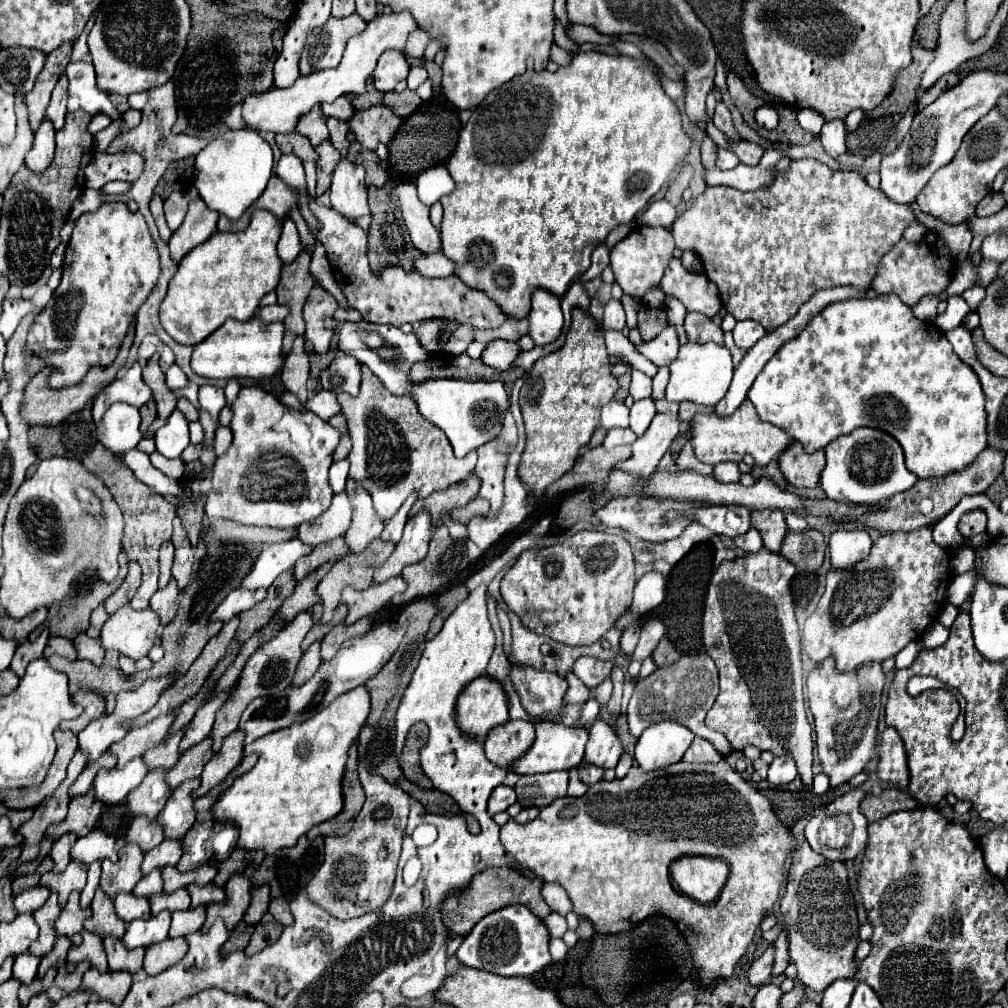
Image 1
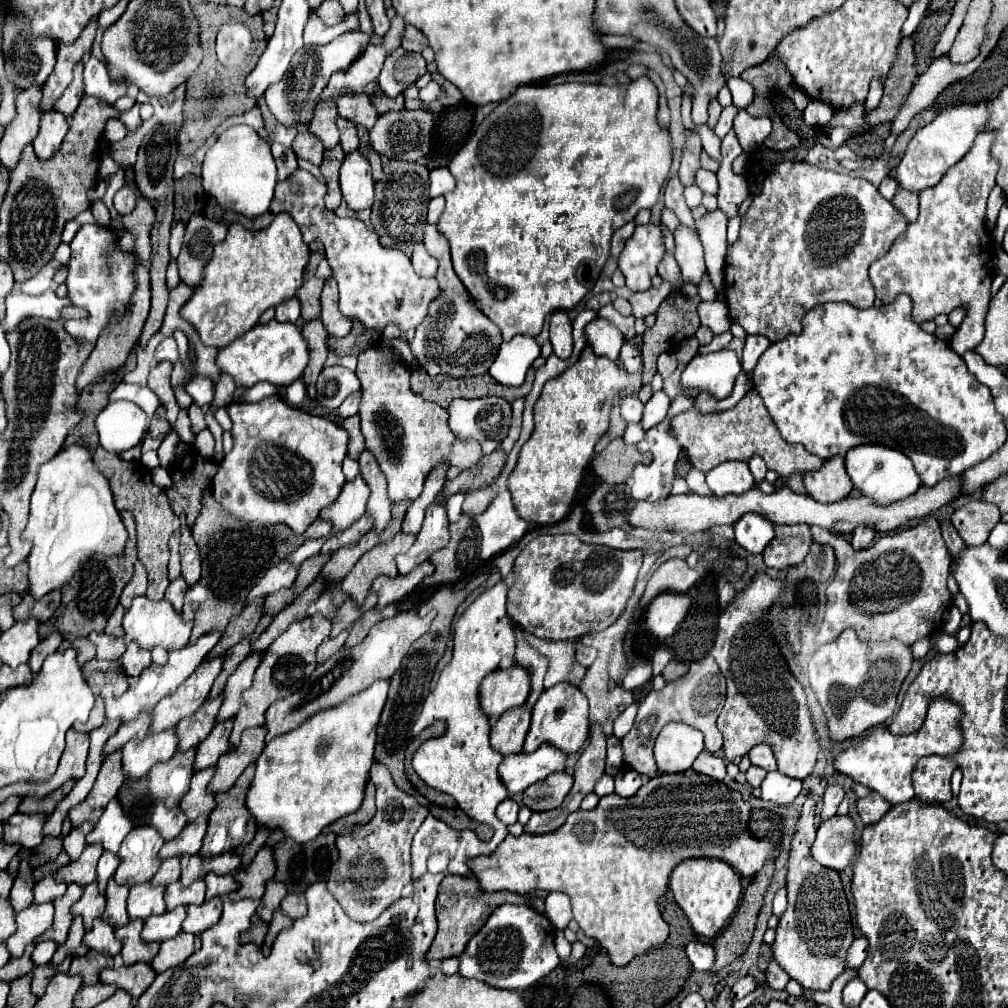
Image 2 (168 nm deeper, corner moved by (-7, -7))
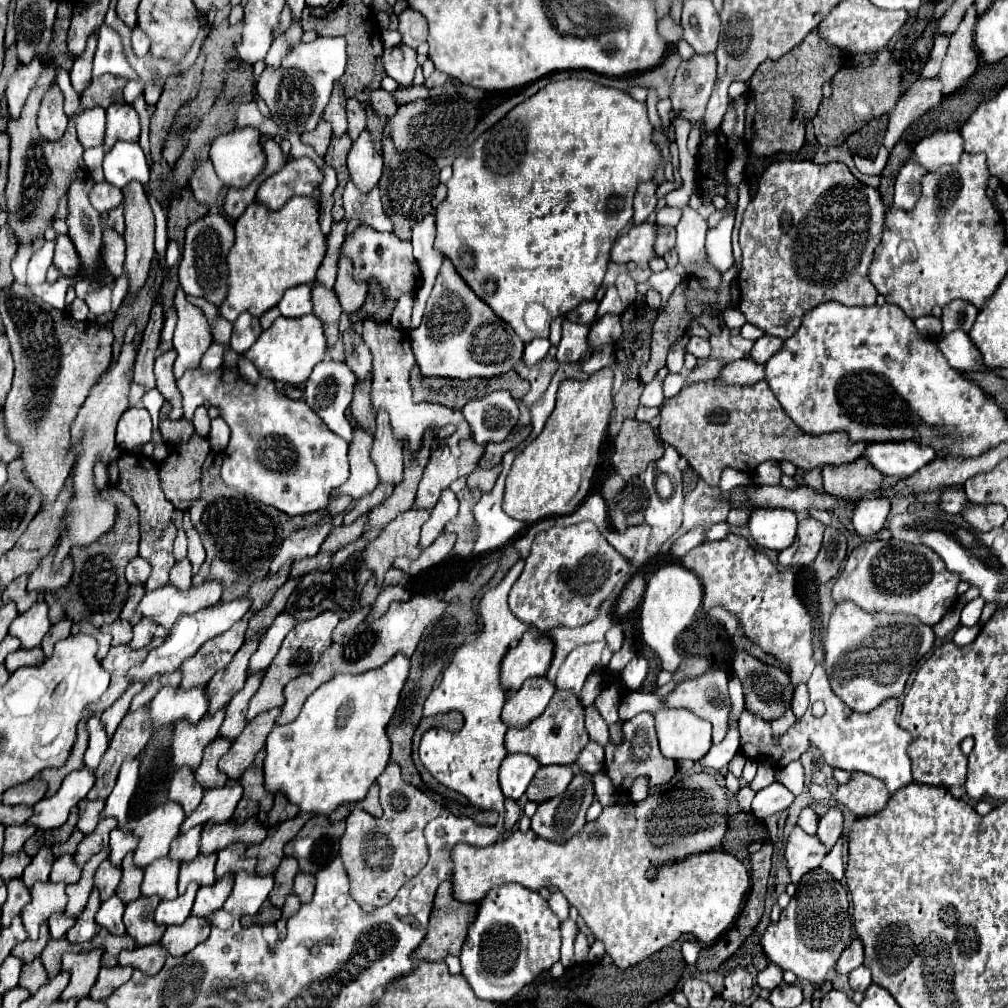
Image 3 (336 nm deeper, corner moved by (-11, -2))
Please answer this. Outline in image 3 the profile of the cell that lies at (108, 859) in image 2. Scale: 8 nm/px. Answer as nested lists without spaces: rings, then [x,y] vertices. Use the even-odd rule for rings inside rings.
[[[114,828],[110,832],[110,848],[112,848],[110,862],[120,864],[122,858],[136,848],[136,844],[138,844],[138,838],[132,832],[122,832],[120,828]]]

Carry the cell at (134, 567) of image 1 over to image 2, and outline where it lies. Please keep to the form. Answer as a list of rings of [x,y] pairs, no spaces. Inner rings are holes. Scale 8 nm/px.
[[[138,561],[138,563],[134,565],[134,577],[132,577],[132,581],[130,581],[130,583],[126,585],[126,589],[122,591],[120,605],[122,605],[124,609],[128,609],[134,597],[146,593],[146,587],[148,587],[148,575],[146,575],[144,565]]]

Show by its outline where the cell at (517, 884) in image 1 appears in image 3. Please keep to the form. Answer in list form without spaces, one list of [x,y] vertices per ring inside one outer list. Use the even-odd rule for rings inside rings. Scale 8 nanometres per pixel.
[[[446,880],[438,886],[436,890],[436,898],[434,898],[434,908],[430,914],[430,924],[428,924],[428,934],[422,940],[422,944],[418,946],[418,950],[412,952],[412,960],[428,960],[428,962],[438,962],[444,960],[448,954],[452,956],[460,956],[460,948],[464,944],[466,932],[468,932],[468,924],[474,920],[478,904],[464,904],[452,898],[452,882]]]

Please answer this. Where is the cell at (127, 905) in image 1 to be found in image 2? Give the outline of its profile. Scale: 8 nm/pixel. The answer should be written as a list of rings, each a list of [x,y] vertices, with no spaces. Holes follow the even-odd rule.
[[[150,883],[132,887],[128,895],[130,919],[146,921],[150,915],[162,915],[166,911],[162,897],[164,897],[164,889],[154,889]]]

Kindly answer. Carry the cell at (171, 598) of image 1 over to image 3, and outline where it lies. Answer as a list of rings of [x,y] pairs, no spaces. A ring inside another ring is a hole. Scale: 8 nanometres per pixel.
[[[184,558],[184,560],[178,560],[174,564],[174,568],[170,570],[170,584],[174,584],[176,588],[190,588],[192,584],[192,572],[190,572],[190,560]]]

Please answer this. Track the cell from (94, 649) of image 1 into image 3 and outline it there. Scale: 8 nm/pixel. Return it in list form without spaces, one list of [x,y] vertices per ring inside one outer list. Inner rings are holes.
[[[116,620],[112,622],[110,626],[102,626],[104,632],[110,632],[114,636],[112,640],[112,646],[118,646],[118,644],[128,644],[132,640],[132,626],[126,622],[126,620]]]

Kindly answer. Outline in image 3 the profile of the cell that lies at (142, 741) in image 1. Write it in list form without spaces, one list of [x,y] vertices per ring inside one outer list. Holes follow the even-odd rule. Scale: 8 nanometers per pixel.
[[[248,618],[238,620],[230,630],[226,630],[220,636],[214,636],[206,640],[190,660],[182,664],[182,688],[196,688],[196,686],[206,686],[212,676],[218,670],[224,670],[232,656],[240,650],[244,644],[244,634],[248,628]]]

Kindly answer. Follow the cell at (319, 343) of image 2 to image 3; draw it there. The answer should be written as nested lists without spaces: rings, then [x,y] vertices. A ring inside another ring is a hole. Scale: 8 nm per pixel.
[[[320,282],[312,284],[312,300],[314,300],[314,314],[322,320],[328,348],[332,348],[338,340],[338,320],[342,314],[342,306],[334,290],[324,288]]]

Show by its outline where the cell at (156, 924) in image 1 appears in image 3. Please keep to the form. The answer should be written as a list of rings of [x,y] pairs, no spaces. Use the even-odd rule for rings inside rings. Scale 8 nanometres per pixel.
[[[188,884],[188,890],[182,896],[178,896],[174,900],[162,900],[156,908],[156,914],[154,914],[156,924],[164,924],[164,926],[182,924],[190,916],[198,888],[200,888],[198,884]]]

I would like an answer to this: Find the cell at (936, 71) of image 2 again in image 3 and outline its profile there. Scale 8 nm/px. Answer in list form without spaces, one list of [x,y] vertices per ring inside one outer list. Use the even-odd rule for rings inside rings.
[[[932,78],[932,80],[916,80],[910,86],[910,90],[902,94],[896,108],[890,112],[888,130],[884,136],[884,146],[888,150],[896,146],[896,142],[902,138],[904,130],[912,122],[916,122],[922,114],[926,114],[940,102],[942,98],[940,90],[942,90],[942,84],[938,84],[938,80]]]

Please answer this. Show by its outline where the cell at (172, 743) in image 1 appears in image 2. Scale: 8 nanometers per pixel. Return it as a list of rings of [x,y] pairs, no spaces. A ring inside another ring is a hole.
[[[216,697],[214,701],[206,701],[202,709],[198,709],[194,715],[180,721],[176,725],[176,735],[178,735],[176,751],[188,751],[188,749],[198,747],[212,731],[218,709],[220,709],[220,697]]]

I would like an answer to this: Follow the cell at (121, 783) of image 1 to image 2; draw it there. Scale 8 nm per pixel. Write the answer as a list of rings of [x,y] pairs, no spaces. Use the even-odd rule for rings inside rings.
[[[174,729],[166,733],[158,733],[154,737],[146,735],[142,741],[134,739],[122,749],[122,773],[128,781],[138,781],[148,775],[148,771],[156,763],[168,761],[176,753],[178,737],[174,737]]]

